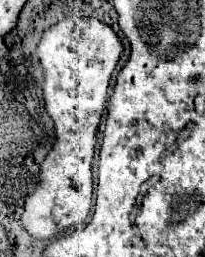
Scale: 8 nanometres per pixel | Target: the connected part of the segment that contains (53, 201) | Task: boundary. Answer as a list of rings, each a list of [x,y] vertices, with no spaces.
[[[64,17],[42,35],[38,59],[44,69],[46,113],[54,121],[56,141],[40,163],[40,181],[20,215],[24,231],[34,239],[50,239],[82,223],[90,213],[96,129],[108,99],[110,77],[122,51],[122,41],[112,27],[94,17]]]

